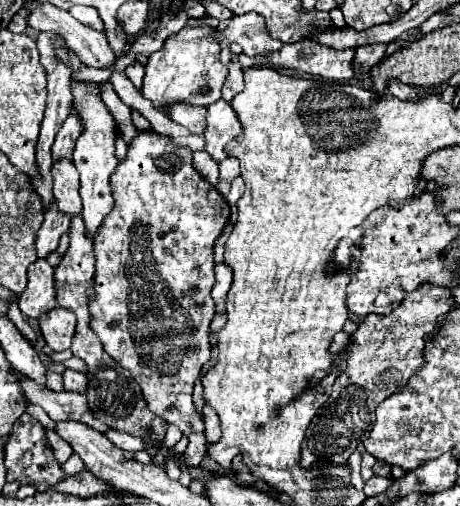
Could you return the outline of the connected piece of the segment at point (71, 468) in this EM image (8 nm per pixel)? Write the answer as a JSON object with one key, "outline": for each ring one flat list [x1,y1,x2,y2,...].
{"outline":[[72,454,72,456,70,456,70,460,61,466,62,470,64,470,66,474,70,474,70,476,76,476,76,474,80,474,80,472,82,472,82,460,78,458,78,454]]}

